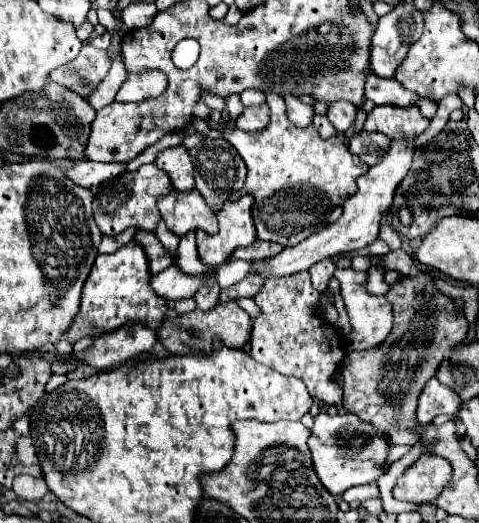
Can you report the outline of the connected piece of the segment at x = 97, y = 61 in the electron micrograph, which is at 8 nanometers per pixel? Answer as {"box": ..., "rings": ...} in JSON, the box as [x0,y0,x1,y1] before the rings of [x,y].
{"box":[51,43,109,97],"rings":[[[91,43],[83,45],[79,57],[51,71],[51,81],[75,91],[81,97],[91,95],[91,91],[103,81],[109,71],[109,55],[103,49],[93,47]]]}

